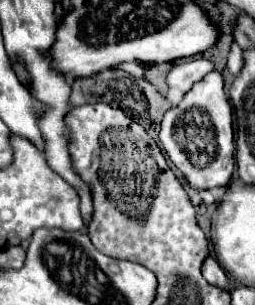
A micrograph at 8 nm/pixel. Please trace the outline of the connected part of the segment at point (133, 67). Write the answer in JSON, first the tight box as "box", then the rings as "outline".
{"box":[117,62,144,79],"outline":[[[125,62],[118,65],[117,68],[129,73],[129,75],[132,77],[141,79],[144,78],[144,66],[142,64],[135,62]]]}

